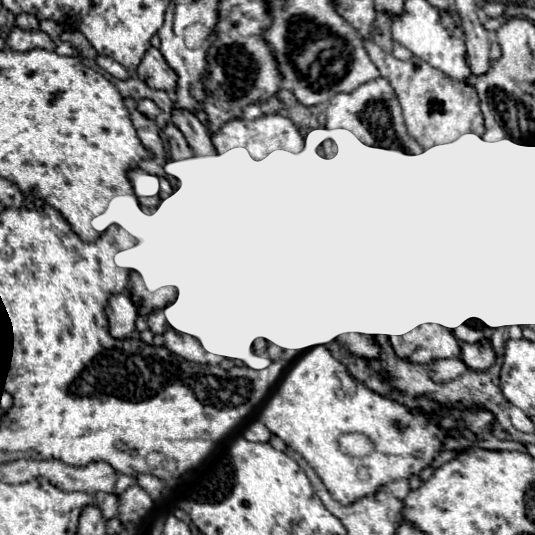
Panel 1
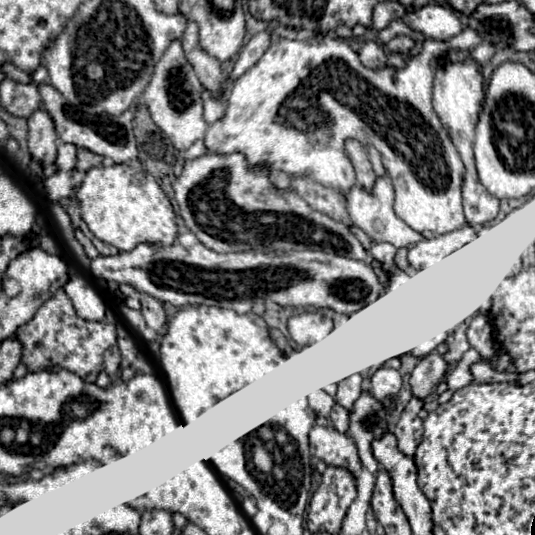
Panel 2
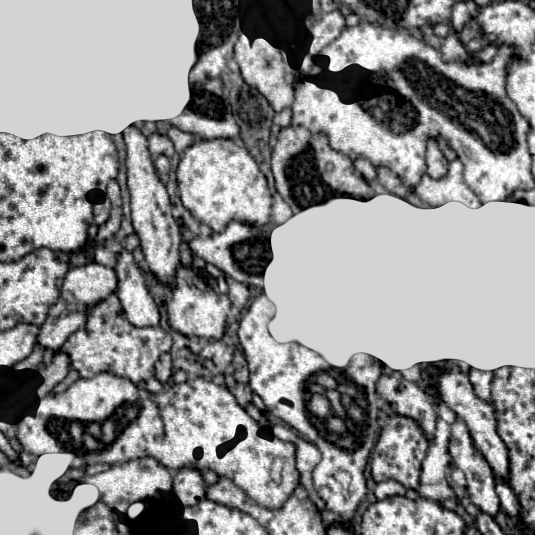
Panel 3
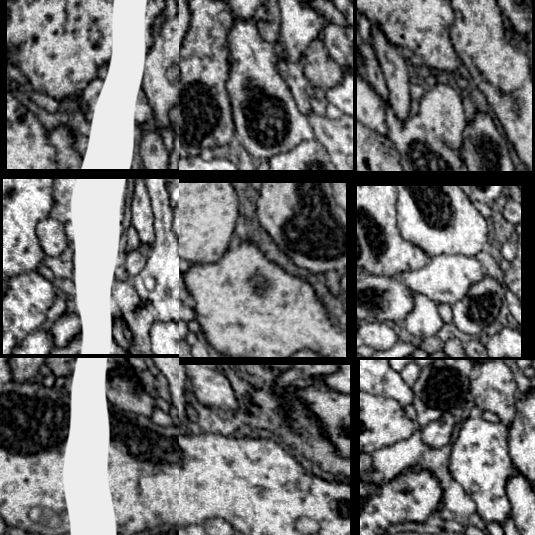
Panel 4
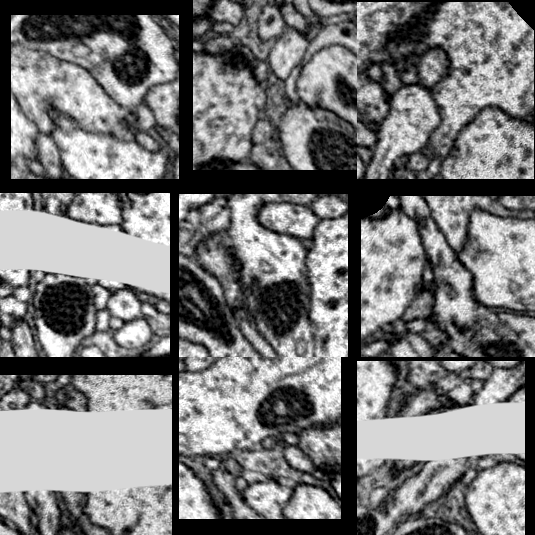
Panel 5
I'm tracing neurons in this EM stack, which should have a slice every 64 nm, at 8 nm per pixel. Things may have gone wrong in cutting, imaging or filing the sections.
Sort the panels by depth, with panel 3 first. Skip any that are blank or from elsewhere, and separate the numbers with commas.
3, 2, 5, 1, 4

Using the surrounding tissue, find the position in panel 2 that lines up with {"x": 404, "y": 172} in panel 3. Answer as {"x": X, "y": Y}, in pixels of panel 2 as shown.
{"x": 332, "y": 188}

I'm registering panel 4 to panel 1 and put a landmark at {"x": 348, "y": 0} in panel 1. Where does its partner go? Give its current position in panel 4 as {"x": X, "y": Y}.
{"x": 283, "y": 59}

